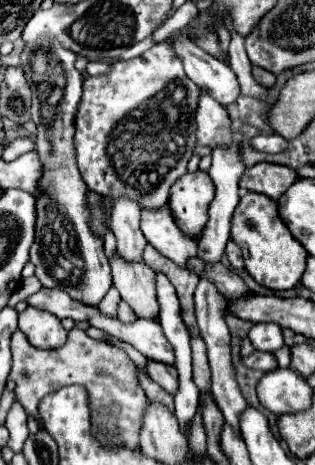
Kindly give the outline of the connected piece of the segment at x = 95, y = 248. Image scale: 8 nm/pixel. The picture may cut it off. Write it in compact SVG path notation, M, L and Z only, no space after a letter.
M54 40L24 44L20 54L20 68L32 90L32 122L38 128L36 150L44 164L44 192L36 202L36 240L30 248L30 260L36 266L36 276L42 286L64 290L82 304L98 306L114 284L110 262L102 250L102 240L94 238L88 226L88 186L84 184L74 158L74 116L82 96L82 74L74 64L76 54Z

